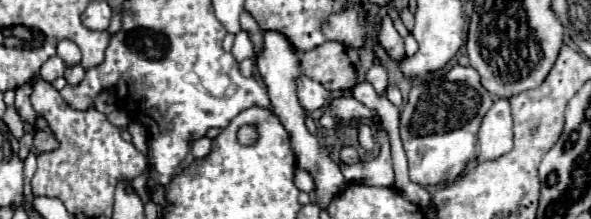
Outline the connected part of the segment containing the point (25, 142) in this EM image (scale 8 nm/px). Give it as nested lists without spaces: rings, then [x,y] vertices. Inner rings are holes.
[[[24,125],[24,131],[26,131],[26,135],[20,139],[20,151],[18,151],[20,161],[26,161],[30,149],[34,147],[34,137],[30,135],[30,125]]]

